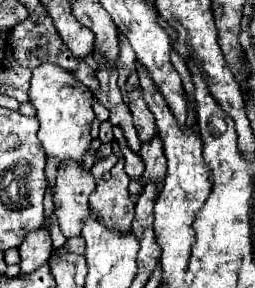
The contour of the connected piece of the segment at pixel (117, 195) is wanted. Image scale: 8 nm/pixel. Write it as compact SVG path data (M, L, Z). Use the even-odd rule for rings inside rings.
M123 158L111 168L111 176L107 180L97 180L95 192L89 196L91 210L99 214L99 218L119 230L129 230L133 216L135 216L135 204L129 196L129 176L123 170Z

